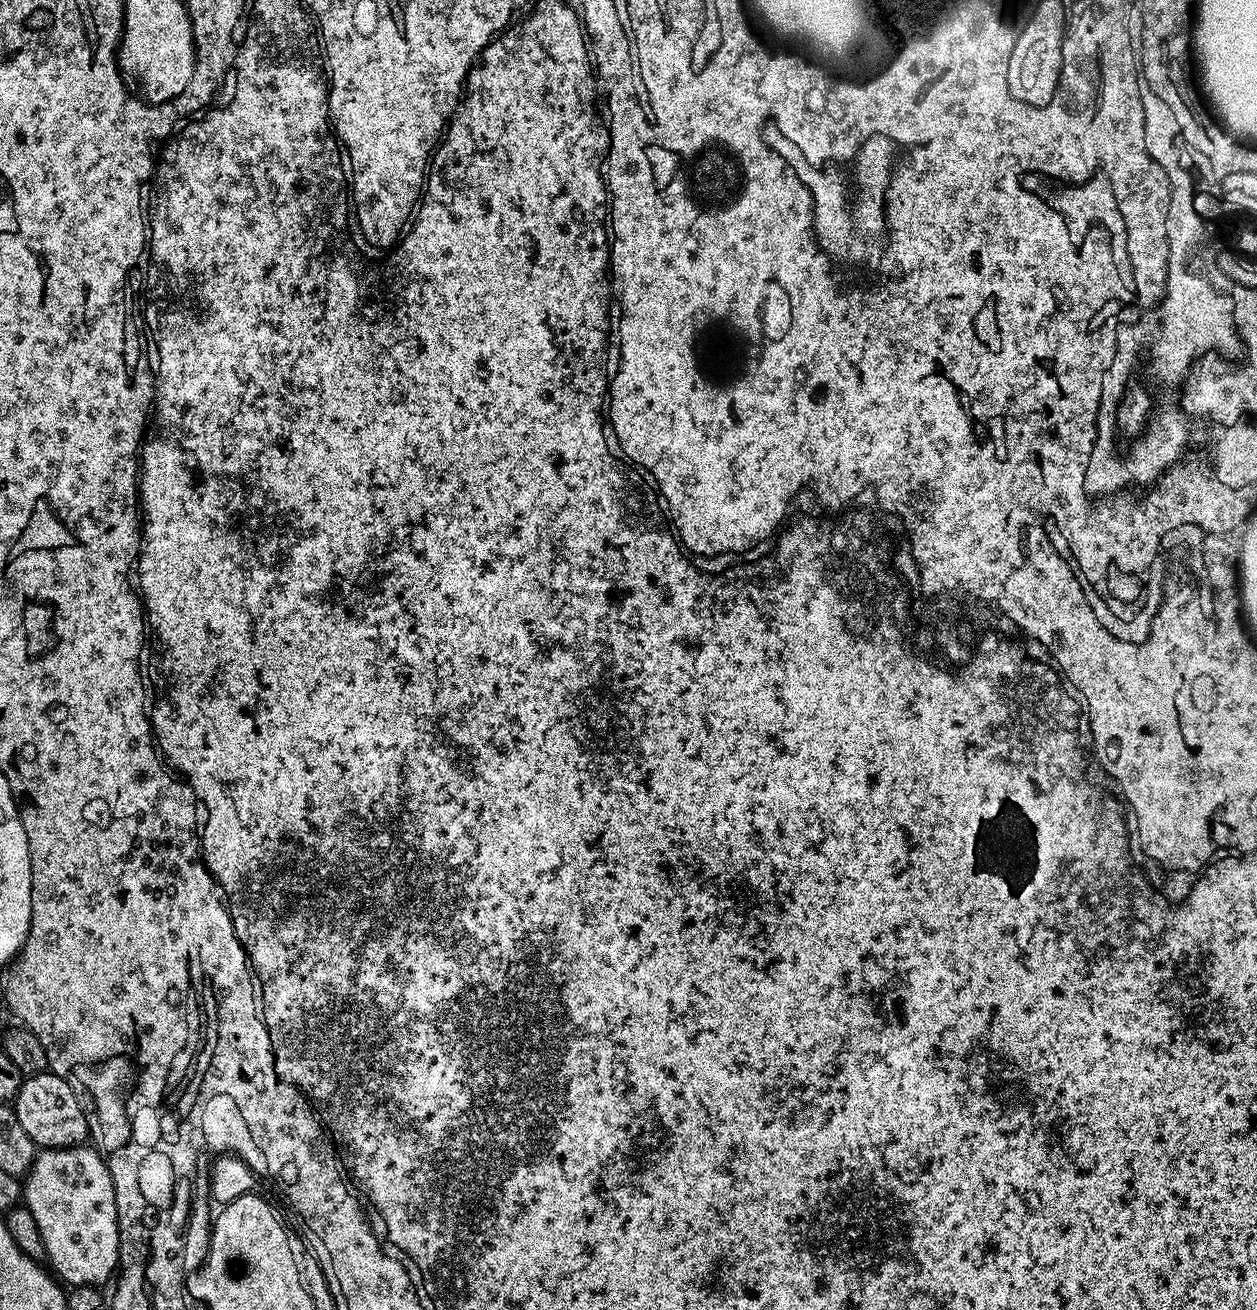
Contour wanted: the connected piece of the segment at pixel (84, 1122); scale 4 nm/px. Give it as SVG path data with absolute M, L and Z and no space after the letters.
M51 1070L27 1077L23 1081L14 1099L14 1111L18 1122L22 1122L22 1130L26 1130L26 1134L30 1134L30 1138L41 1149L75 1148L83 1145L87 1136L89 1139L89 1113L80 1105L80 1099L71 1086Z

